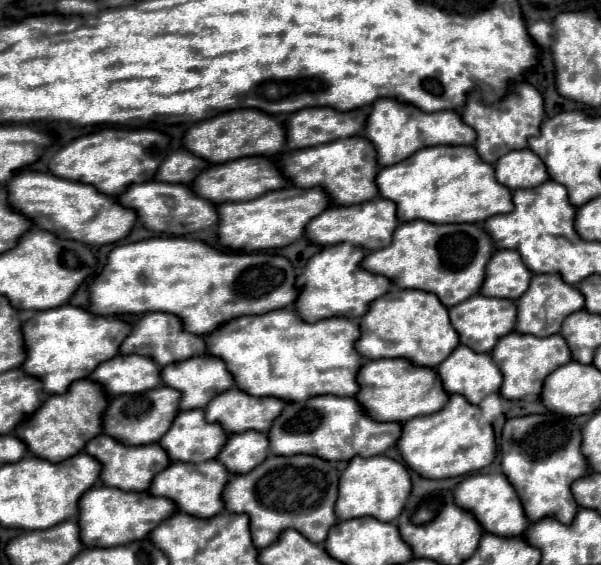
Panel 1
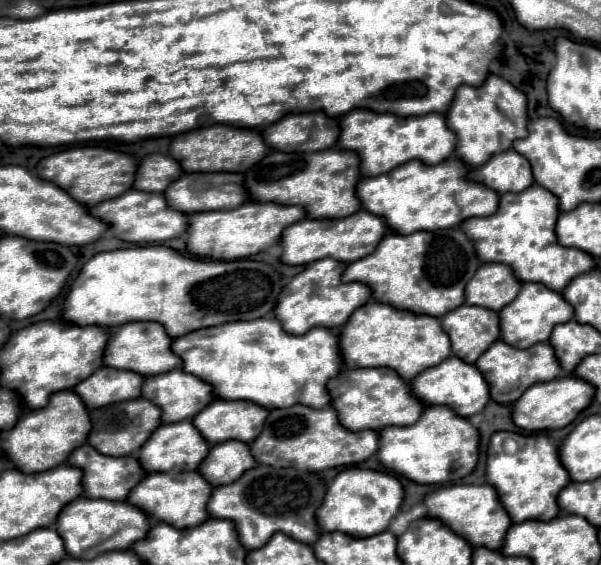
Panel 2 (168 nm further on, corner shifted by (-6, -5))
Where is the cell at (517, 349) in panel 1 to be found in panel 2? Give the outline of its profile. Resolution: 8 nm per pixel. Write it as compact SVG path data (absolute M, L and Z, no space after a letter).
M494 341L494 345L490 345L490 349L486 349L486 353L482 353L474 365L484 375L490 387L490 397L502 405L512 405L530 385L552 381L560 375L560 365L550 343L538 343L530 349L516 349L504 341Z

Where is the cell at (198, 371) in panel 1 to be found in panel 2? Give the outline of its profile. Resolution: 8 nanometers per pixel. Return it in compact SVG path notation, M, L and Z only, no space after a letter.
M172 369L146 377L140 397L154 401L154 405L162 409L162 423L176 423L192 419L204 409L212 401L212 387L182 369Z

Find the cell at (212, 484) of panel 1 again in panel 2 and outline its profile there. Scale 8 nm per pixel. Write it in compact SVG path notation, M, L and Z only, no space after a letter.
M196 471L192 473L150 473L128 493L128 503L142 509L150 519L166 521L176 529L188 529L190 525L200 525L208 519L206 503L212 495L210 483Z

